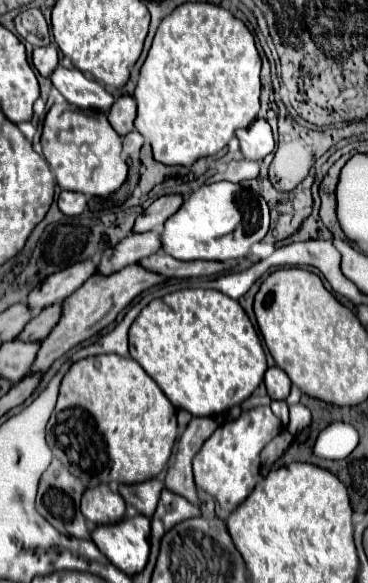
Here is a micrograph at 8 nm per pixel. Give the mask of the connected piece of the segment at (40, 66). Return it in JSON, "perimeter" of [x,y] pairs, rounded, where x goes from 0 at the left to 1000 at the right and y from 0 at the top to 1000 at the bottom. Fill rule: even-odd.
{"perimeter":[[[147,77],[136,81],[103,81],[87,91],[87,108],[103,118],[103,125],[114,132],[136,132],[136,125],[152,118],[158,111],[158,84]]]}

